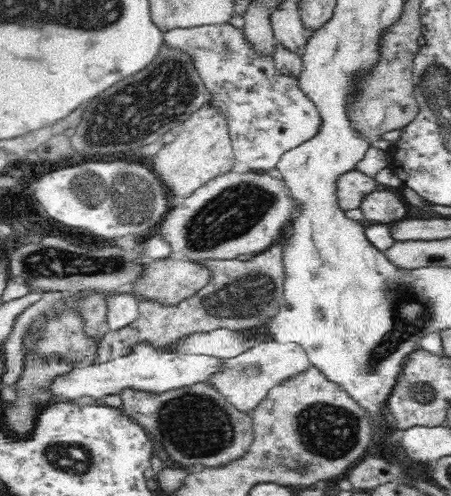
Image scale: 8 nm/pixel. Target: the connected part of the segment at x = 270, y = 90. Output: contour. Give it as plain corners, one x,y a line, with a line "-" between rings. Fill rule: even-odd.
225,23
220,26
200,26
196,29
173,27
163,31
163,41
194,56
198,73
214,102
222,104
222,108
226,108
226,112
231,115
228,127
236,158
246,163
250,169
268,169
271,172
285,151
304,143
315,134
320,121
313,103
307,101
298,90
298,83
294,77
280,73
272,59
259,59
247,49
241,29
234,29

